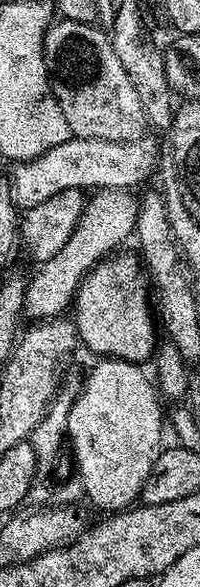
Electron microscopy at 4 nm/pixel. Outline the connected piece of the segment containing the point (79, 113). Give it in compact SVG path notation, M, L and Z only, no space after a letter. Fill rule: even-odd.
M67 18L55 21L46 31L42 52L46 59L46 69L52 79L52 89L62 105L73 137L95 138L109 142L137 142L145 135L142 133L148 130L148 121L142 101L128 72L124 70L124 64L120 62L120 56L116 56L116 48L110 43L110 38L101 25L73 22Z

